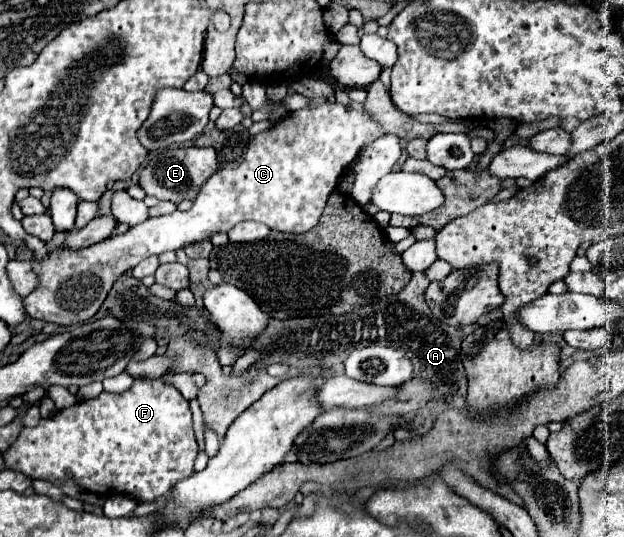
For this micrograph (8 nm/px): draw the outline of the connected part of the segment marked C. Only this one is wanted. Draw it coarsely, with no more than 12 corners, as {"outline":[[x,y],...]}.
{"outline":[[339,102],[289,112],[191,210],[33,260],[31,318],[73,326],[151,254],[245,220],[309,232],[383,134]]}

